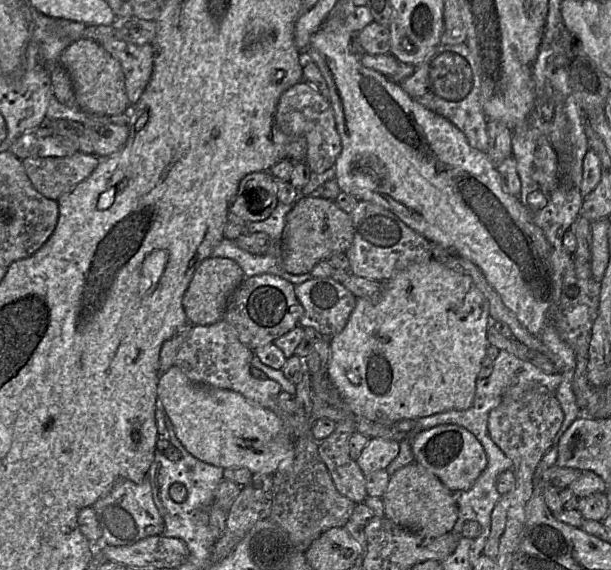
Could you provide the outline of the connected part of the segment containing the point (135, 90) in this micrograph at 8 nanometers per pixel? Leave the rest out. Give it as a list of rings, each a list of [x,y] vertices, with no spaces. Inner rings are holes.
[[[118,38],[99,42],[121,65],[125,88],[131,105],[135,105],[144,92],[153,72],[154,49],[152,44],[135,44]]]

